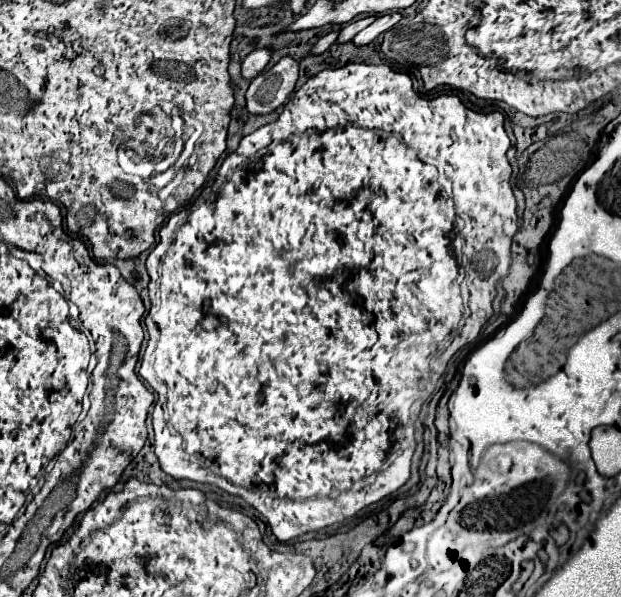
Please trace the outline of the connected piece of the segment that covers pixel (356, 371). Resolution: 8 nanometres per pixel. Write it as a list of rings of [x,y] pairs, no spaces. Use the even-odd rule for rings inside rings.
[[[351,63],[341,69],[325,69],[315,77],[307,79],[307,83],[299,91],[295,91],[291,99],[283,105],[277,121],[263,125],[255,133],[241,139],[239,147],[223,159],[213,183],[203,187],[199,197],[195,197],[189,205],[171,215],[169,221],[160,228],[159,243],[149,253],[145,263],[151,283],[155,281],[157,291],[153,291],[153,295],[149,291],[149,299],[153,305],[147,315],[149,323],[145,323],[149,331],[149,341],[141,359],[139,375],[158,394],[153,409],[153,447],[155,455],[161,461],[161,469],[167,475],[171,475],[173,479],[211,483],[231,495],[243,497],[267,519],[279,541],[293,541],[303,533],[345,521],[357,511],[381,501],[383,497],[405,485],[405,481],[409,479],[409,465],[415,441],[409,435],[401,435],[401,429],[415,429],[405,425],[414,424],[417,420],[421,406],[434,393],[437,382],[446,372],[449,359],[455,355],[455,351],[465,343],[471,343],[479,335],[481,327],[489,321],[489,317],[493,315],[491,303],[497,295],[495,285],[509,273],[509,247],[513,243],[513,235],[519,231],[519,221],[515,213],[515,195],[509,183],[511,163],[507,159],[507,149],[511,147],[511,143],[503,129],[503,121],[505,119],[499,111],[483,115],[467,109],[457,95],[439,95],[435,99],[425,99],[413,89],[411,77],[407,73],[397,73],[389,65]],[[465,240],[467,246],[487,255],[473,255],[473,259],[469,259],[469,263],[461,267],[461,259],[465,255]],[[231,291],[235,305],[231,305],[227,301],[229,295],[225,295]]]

